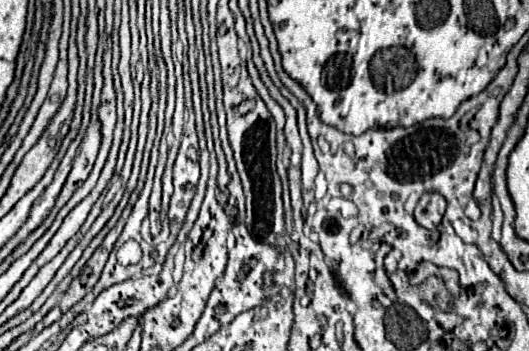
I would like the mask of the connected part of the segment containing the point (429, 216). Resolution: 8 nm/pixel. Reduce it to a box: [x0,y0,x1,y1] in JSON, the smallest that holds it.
[415,192,445,230]

